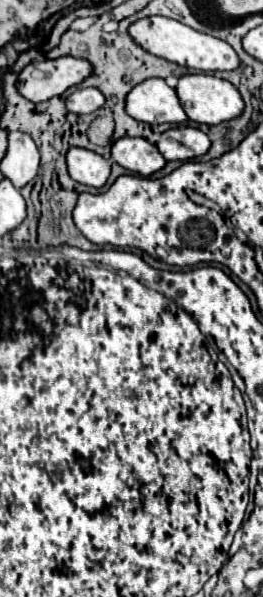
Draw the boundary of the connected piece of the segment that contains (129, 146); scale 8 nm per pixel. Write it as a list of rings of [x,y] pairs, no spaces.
[[[123,137],[117,139],[111,147],[113,161],[121,167],[139,173],[143,177],[153,175],[155,171],[163,169],[167,159],[159,153],[159,149],[141,137]]]

